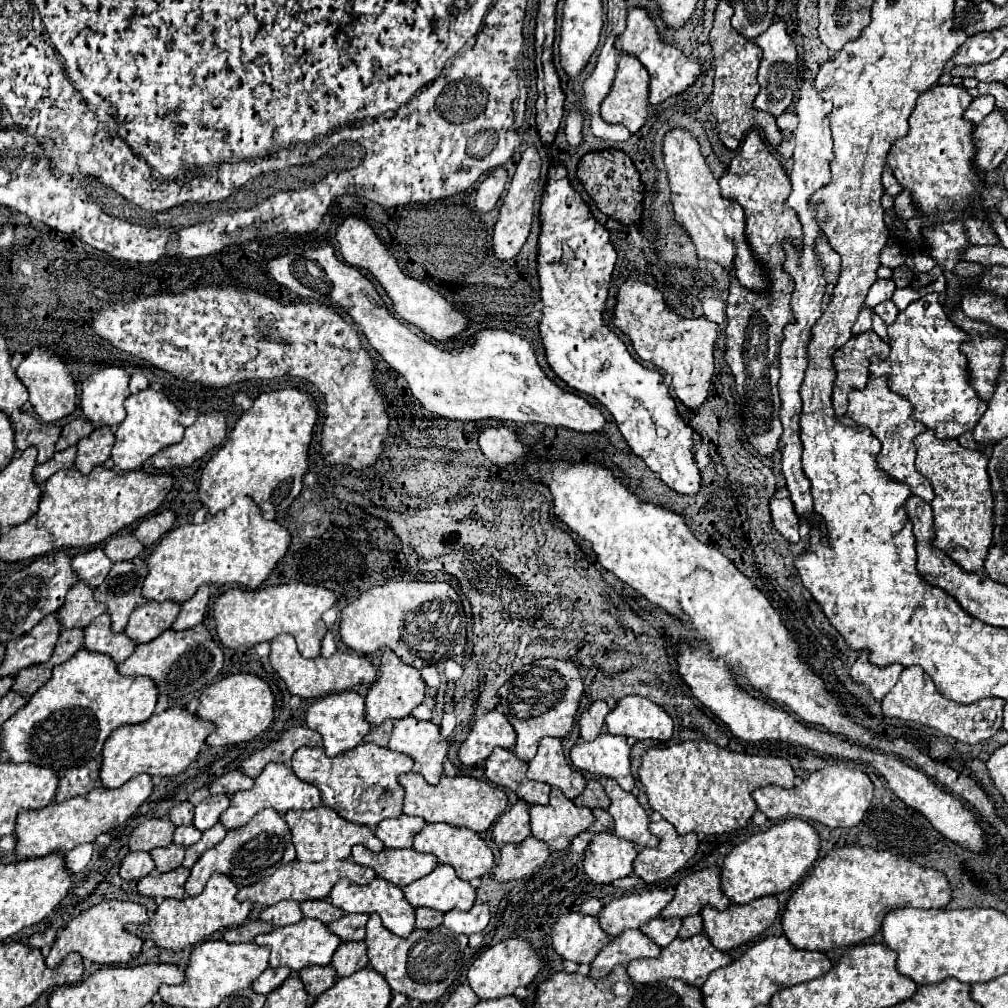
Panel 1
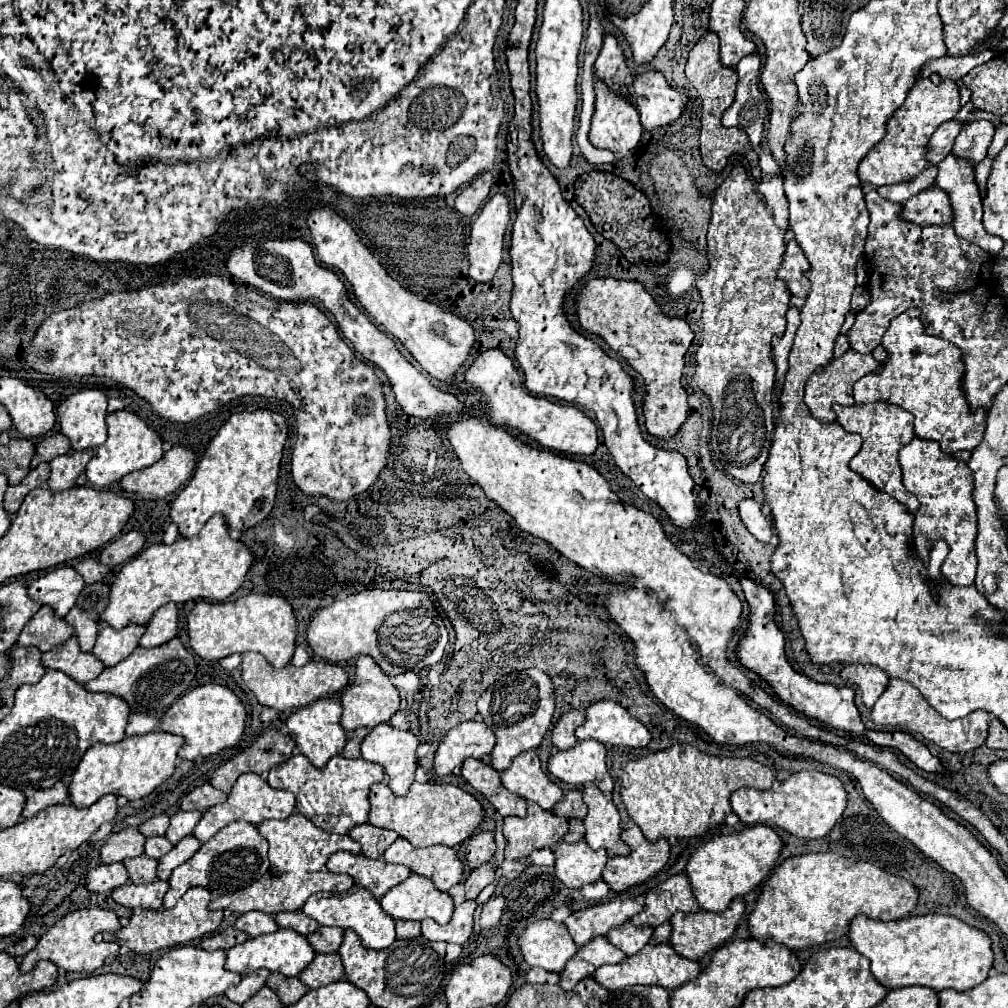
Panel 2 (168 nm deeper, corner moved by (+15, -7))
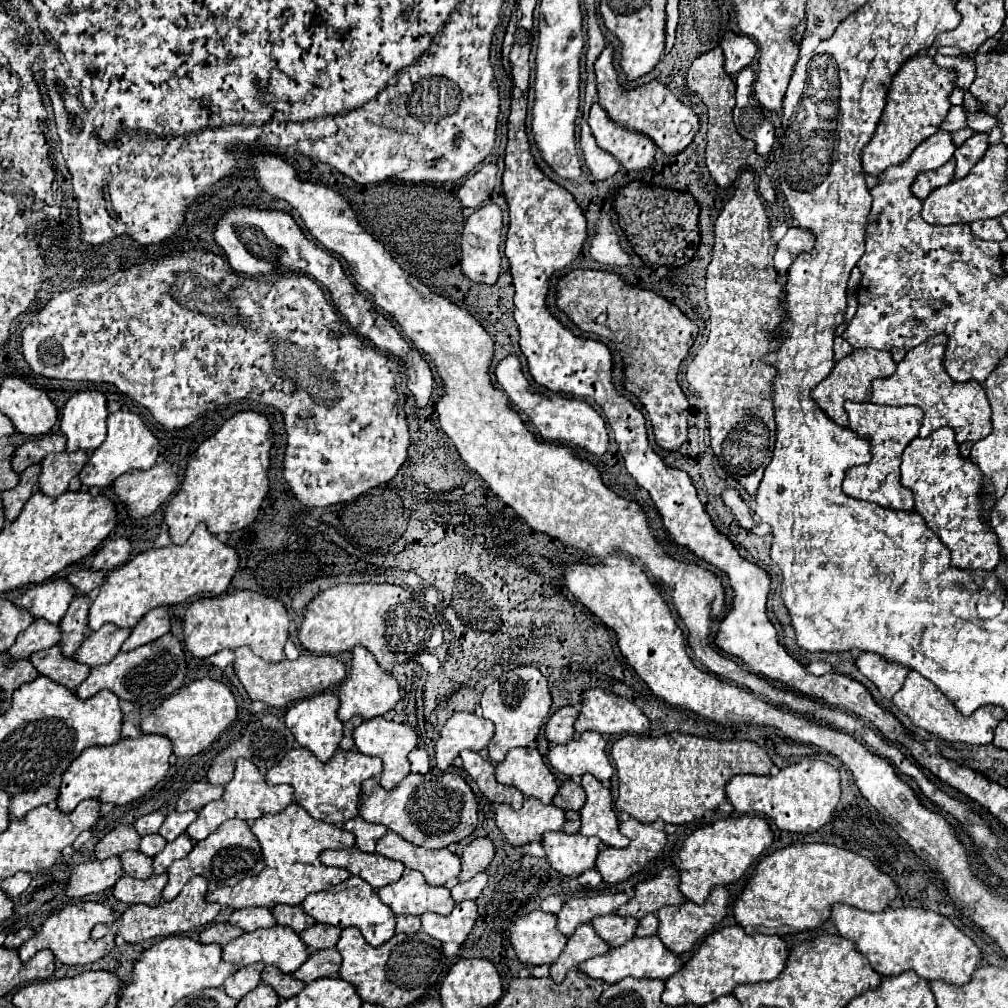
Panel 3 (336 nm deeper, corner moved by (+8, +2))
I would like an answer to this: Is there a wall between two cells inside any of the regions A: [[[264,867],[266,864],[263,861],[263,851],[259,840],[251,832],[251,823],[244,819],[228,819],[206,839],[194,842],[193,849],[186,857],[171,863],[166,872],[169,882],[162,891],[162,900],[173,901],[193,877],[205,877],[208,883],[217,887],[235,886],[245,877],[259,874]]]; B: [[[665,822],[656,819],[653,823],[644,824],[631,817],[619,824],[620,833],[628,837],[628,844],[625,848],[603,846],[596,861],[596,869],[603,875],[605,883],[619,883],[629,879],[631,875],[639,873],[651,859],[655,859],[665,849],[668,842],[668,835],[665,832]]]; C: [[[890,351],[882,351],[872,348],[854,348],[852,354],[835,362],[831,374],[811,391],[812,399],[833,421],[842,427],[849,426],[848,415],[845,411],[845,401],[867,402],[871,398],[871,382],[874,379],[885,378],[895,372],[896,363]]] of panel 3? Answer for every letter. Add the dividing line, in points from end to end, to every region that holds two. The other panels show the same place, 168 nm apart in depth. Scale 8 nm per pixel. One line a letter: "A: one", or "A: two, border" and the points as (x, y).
A: one
B: one
C: one

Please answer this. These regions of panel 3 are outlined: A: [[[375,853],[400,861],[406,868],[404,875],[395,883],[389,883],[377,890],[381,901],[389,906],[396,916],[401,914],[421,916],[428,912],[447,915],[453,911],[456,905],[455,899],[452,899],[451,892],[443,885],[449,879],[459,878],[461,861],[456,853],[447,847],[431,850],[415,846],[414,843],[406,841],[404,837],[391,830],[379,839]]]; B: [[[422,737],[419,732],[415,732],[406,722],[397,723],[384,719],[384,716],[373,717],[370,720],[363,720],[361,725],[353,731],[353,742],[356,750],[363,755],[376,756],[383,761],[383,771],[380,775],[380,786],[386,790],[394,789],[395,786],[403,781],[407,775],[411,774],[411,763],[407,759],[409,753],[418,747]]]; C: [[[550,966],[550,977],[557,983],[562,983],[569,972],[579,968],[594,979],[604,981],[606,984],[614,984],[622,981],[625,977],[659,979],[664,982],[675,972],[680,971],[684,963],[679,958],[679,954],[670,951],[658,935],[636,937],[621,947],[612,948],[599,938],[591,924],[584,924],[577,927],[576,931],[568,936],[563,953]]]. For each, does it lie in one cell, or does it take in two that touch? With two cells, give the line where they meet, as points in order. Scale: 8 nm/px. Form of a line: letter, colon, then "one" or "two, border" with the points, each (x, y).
A: two, border (406, 868), (417, 870), (430, 884), (442, 886)
B: one
C: two, border (612, 948), (604, 954), (586, 958), (578, 967)

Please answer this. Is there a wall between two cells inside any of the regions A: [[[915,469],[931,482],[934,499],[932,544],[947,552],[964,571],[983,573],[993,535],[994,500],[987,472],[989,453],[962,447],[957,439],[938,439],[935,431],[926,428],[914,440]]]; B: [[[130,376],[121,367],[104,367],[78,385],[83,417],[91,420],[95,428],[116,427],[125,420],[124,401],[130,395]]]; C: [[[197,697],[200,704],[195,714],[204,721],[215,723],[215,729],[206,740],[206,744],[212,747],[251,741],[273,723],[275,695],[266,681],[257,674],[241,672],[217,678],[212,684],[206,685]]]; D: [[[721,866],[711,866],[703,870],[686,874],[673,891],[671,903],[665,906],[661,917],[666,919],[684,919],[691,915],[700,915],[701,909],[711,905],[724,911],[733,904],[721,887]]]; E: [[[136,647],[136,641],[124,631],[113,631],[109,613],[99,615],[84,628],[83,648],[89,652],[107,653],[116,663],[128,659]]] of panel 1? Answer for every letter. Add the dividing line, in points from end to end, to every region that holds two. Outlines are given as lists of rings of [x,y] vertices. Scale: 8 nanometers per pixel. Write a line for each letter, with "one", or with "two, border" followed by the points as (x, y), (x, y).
A: one
B: one
C: one
D: one
E: one

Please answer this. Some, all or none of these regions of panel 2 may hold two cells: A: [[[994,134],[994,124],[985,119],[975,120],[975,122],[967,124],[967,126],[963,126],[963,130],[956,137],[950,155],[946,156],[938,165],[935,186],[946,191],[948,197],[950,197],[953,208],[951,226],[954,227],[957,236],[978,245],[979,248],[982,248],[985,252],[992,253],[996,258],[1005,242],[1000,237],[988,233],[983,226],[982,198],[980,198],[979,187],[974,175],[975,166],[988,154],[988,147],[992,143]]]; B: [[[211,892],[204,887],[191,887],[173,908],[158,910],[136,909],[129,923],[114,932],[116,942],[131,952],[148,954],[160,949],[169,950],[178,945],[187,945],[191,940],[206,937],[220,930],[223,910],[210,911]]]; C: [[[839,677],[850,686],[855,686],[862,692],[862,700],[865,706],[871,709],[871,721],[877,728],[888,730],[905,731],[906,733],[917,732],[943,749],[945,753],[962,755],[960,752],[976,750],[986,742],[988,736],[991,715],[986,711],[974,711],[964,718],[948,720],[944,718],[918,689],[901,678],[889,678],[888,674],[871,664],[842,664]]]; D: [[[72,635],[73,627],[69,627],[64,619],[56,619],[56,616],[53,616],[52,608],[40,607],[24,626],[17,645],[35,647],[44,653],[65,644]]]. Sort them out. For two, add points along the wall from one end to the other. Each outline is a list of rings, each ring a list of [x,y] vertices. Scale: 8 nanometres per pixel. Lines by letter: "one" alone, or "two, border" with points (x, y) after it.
A: two, border (950, 153), (963, 158), (974, 167)
B: one
C: two, border (890, 678), (887, 686), (871, 709)
D: one

